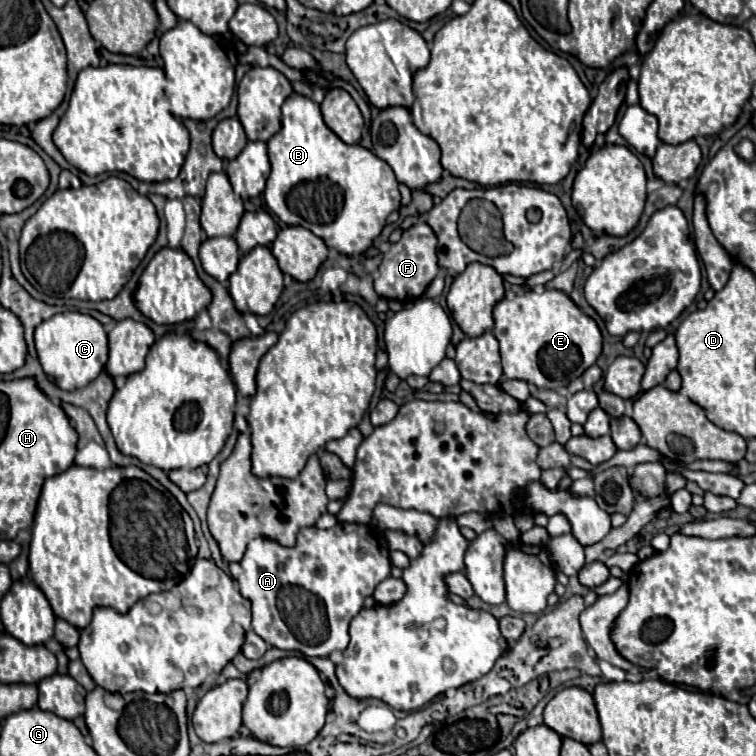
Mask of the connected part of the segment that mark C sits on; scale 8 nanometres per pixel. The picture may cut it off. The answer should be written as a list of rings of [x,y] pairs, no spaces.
[[[62,312],[38,324],[34,332],[38,360],[50,380],[62,390],[76,390],[94,380],[108,360],[108,338],[98,320],[80,312]]]

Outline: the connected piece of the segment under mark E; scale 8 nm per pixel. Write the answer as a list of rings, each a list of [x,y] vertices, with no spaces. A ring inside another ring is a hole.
[[[528,290],[514,298],[500,300],[494,306],[492,334],[500,342],[504,376],[524,380],[538,388],[568,386],[568,382],[582,376],[602,352],[598,324],[560,290],[544,290],[542,294]]]

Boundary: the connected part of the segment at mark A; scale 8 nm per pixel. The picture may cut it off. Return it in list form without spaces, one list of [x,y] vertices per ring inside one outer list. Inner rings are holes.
[[[336,524],[330,530],[302,528],[296,546],[284,548],[274,540],[254,538],[240,562],[242,574],[238,578],[240,592],[252,602],[252,628],[272,648],[296,652],[304,658],[326,658],[334,650],[344,650],[350,636],[346,632],[350,620],[362,610],[364,600],[372,596],[374,588],[390,576],[392,564],[388,556],[384,532],[370,524]]]

